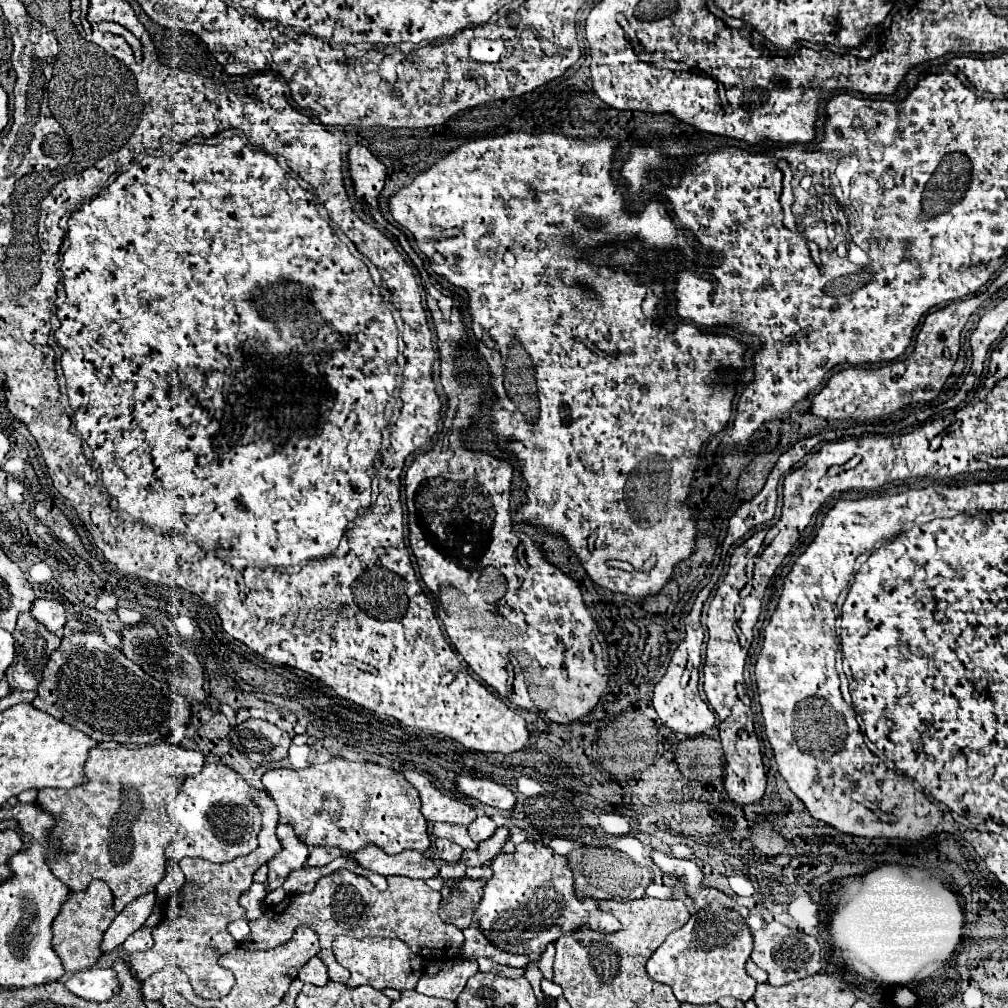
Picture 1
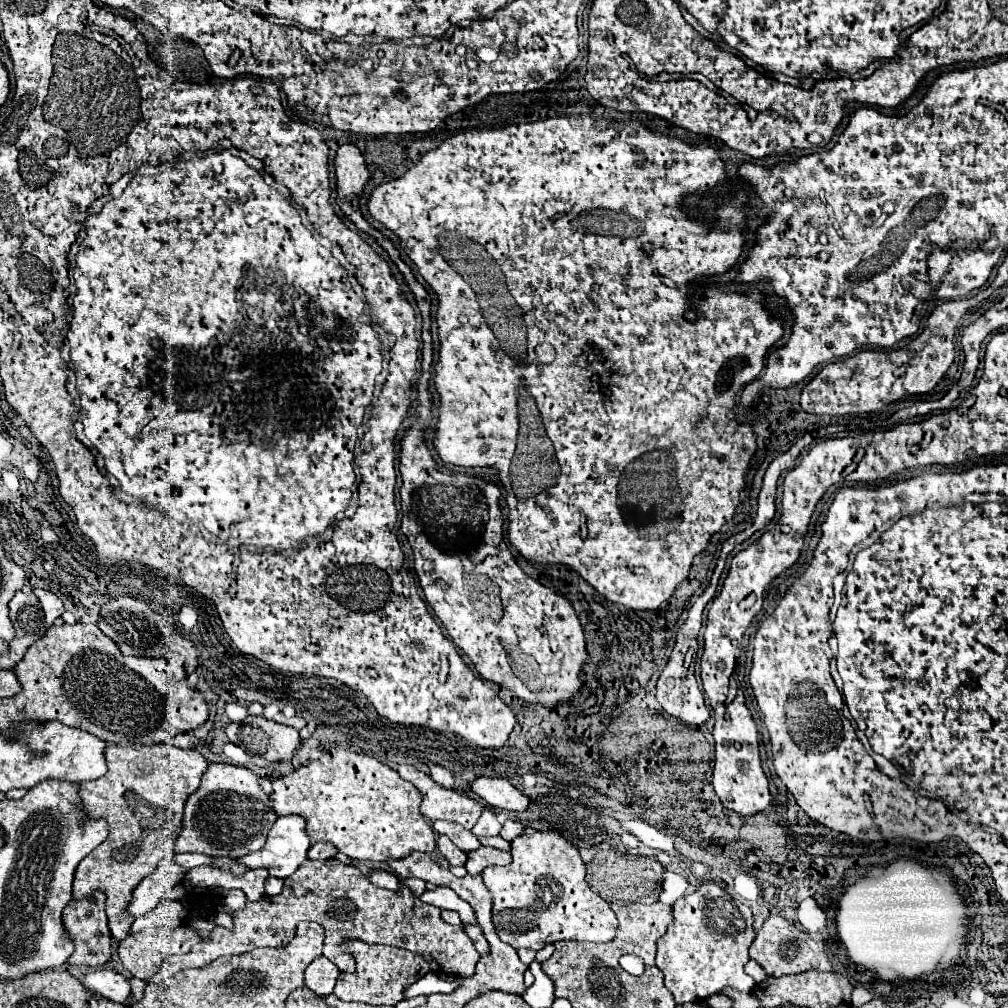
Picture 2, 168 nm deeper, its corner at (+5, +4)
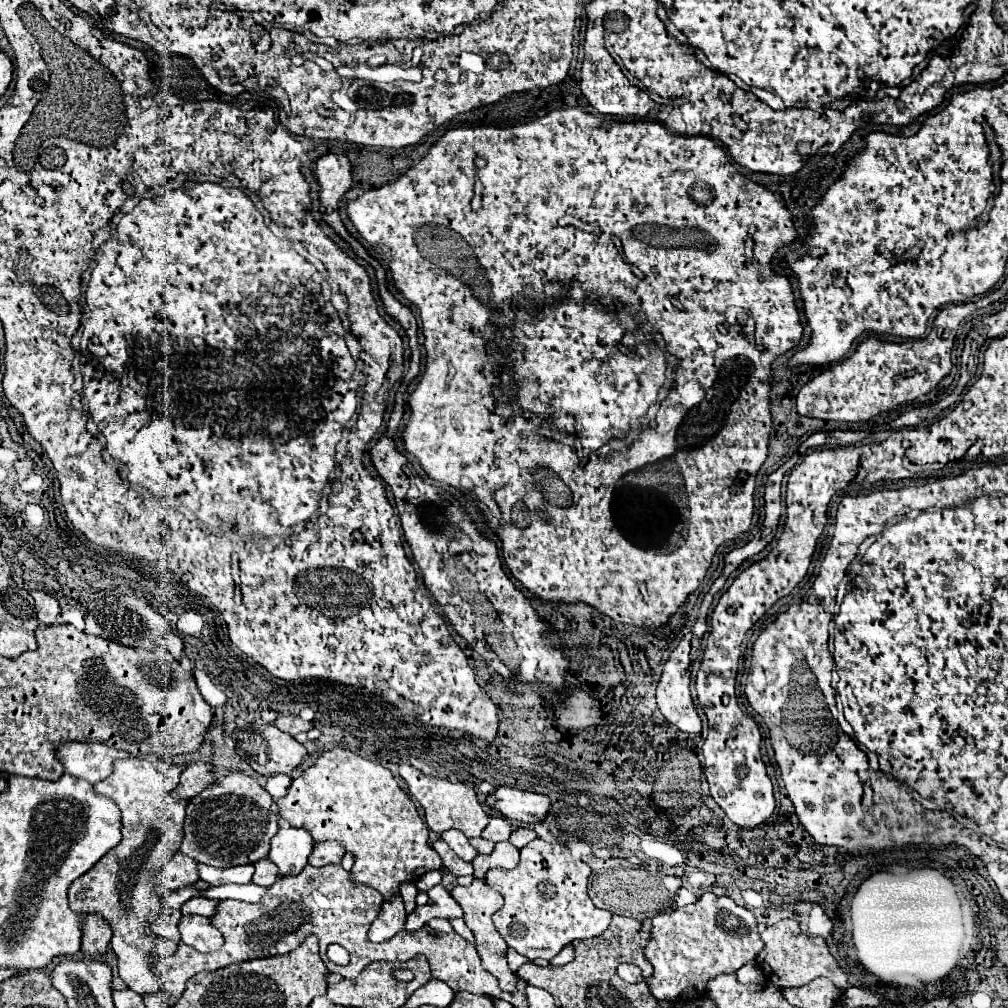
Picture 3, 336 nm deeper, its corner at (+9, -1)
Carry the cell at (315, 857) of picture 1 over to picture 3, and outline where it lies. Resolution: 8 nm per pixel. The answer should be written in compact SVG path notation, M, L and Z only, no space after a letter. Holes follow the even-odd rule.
M332 840L332 842L318 842L318 844L314 844L314 850L312 850L308 862L312 866L338 864L342 860L344 852L346 852L346 848L340 842L336 842L336 840Z

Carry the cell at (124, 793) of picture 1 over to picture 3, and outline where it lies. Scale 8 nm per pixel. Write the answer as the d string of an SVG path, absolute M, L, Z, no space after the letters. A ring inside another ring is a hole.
M126 758L114 764L114 772L106 780L98 782L94 788L96 792L110 796L120 806L122 826L124 826L122 844L118 844L118 848L112 848L90 872L74 880L74 884L68 888L68 902L70 902L70 908L74 908L74 912L82 912L82 914L94 912L94 914L100 914L110 924L114 932L110 944L118 956L120 978L126 982L130 990L134 990L140 996L156 994L164 986L162 978L154 972L156 964L150 960L152 958L150 954L156 944L156 934L150 930L150 924L154 924L160 916L160 898L154 894L158 872L162 872L162 866L166 866L170 858L180 850L180 844L184 838L182 824L184 824L186 802L174 800L172 796L168 796L178 786L182 770L184 766L168 764L164 760L146 760L146 758Z

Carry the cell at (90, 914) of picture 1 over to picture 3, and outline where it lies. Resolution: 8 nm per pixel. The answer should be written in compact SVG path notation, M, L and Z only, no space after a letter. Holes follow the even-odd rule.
M86 914L84 936L82 936L82 952L86 954L104 954L112 938L112 930L98 914Z

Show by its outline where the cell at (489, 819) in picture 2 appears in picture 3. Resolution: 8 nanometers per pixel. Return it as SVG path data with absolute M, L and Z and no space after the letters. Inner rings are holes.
M494 816L494 818L490 818L486 830L482 832L482 838L492 840L492 842L504 842L504 840L510 838L512 830L514 830L512 820L508 820L504 816Z

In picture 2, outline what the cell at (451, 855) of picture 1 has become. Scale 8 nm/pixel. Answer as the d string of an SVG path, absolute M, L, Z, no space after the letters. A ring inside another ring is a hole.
M440 835L438 841L436 841L436 845L438 845L440 853L448 859L450 865L464 865L466 863L466 853L460 851L446 835Z

